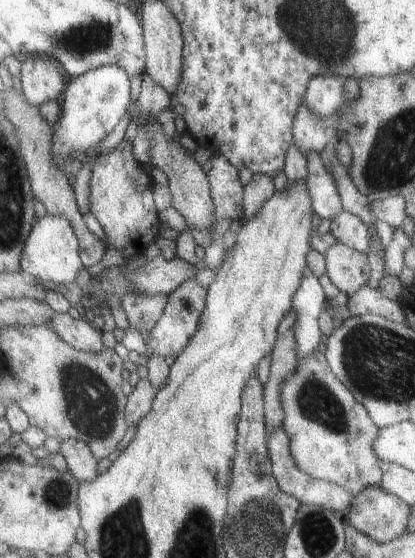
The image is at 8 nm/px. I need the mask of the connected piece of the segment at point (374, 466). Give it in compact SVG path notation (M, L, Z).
M324 347L317 349L309 358L298 364L295 374L285 378L281 390L281 406L285 412L283 428L290 434L290 451L295 464L317 479L337 483L350 490L354 496L370 486L379 486L382 481L382 461L375 454L375 440L381 429L375 426L366 406L333 374Z

